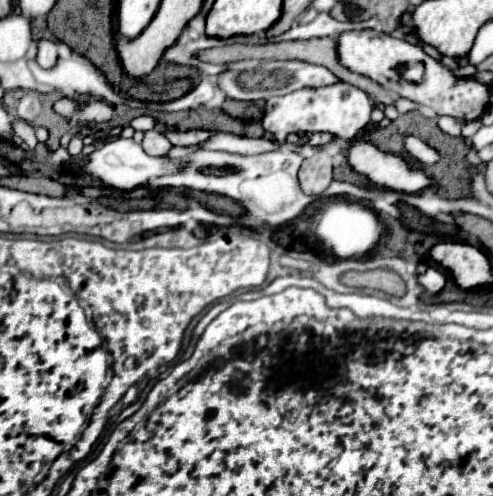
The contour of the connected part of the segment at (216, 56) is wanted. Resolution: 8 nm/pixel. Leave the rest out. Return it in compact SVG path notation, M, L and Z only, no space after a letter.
M317 37L317 39L307 39L307 41L279 41L279 43L265 43L265 45L225 45L225 47L215 47L215 49L205 49L203 53L195 53L199 61L209 61L209 63L233 63L233 61L241 61L241 59L299 59L305 63L313 63L313 65L323 65L327 69L331 69L331 73L335 73L341 81L351 83L363 91L367 91L373 99L373 103L385 103L385 91L375 85L373 81L369 81L363 75L351 73L347 71L339 59L337 59L337 49L335 49L335 41L329 37Z

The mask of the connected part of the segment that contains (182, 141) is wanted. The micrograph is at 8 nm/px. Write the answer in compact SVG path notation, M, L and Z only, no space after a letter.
M167 129L165 137L171 141L171 145L179 145L179 147L191 147L197 145L205 139L209 139L213 135L213 131L203 131L203 129L193 129L193 131L185 131L185 133L177 133Z

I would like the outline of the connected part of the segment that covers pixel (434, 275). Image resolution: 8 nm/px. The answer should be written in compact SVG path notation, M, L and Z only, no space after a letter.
M429 267L429 269L419 277L419 283L421 283L431 295L437 295L437 293L445 287L445 283L447 283L447 275L445 275L443 271L439 271L439 269Z

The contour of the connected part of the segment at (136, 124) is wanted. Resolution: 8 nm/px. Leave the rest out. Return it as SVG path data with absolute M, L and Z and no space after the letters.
M137 117L137 119L131 121L131 127L133 127L135 131L143 131L143 133L155 129L155 125L157 125L157 121L155 121L153 117Z

